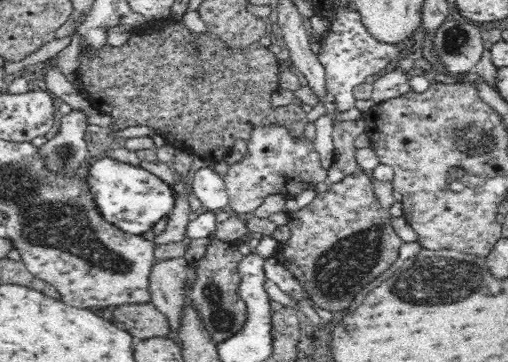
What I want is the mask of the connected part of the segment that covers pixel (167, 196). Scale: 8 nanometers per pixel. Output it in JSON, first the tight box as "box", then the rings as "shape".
{"box":[84,157,178,236],"shape":[[[110,157],[92,159],[84,167],[87,193],[93,197],[102,219],[119,231],[135,236],[150,236],[152,228],[175,209],[178,194],[159,176],[143,167],[132,166]]]}

